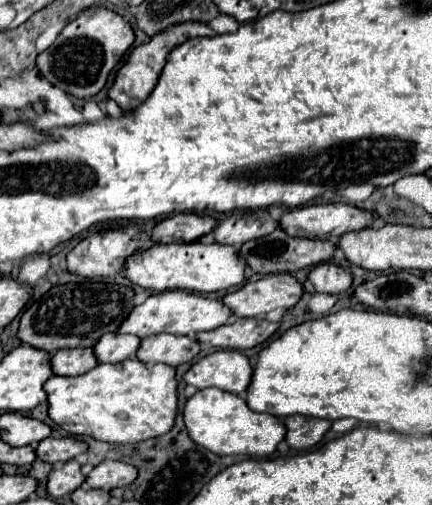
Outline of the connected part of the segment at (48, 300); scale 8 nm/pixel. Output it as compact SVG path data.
M83 279L79 283L63 283L63 285L51 287L41 299L35 299L27 307L27 311L21 317L17 337L23 343L29 343L31 347L37 347L37 349L45 349L49 353L55 353L65 347L93 347L101 335L109 331L117 331L121 323L127 319L129 311L133 309L135 309L135 291L127 285L119 285L119 283L105 285L103 279L93 279L93 281Z

